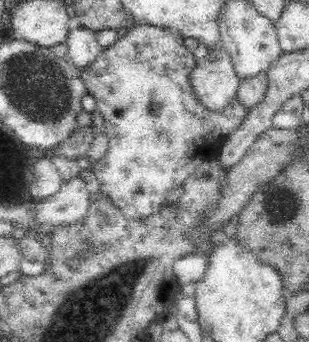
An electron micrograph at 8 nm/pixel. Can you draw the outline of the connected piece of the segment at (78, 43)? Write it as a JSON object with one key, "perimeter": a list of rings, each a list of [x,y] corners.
{"perimeter":[[[77,24],[71,27],[66,39],[67,58],[75,68],[80,70],[86,65],[90,65],[103,50],[96,40],[96,33],[98,32],[92,32],[92,30],[82,28]]]}

